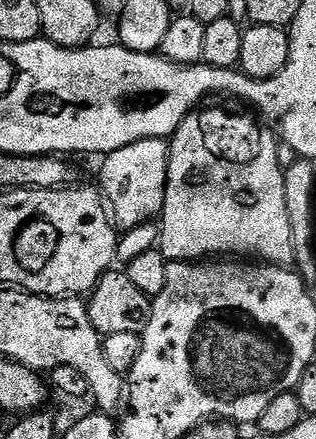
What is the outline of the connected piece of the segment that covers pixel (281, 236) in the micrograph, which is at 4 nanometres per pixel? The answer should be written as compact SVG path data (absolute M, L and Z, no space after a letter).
M204 108L191 113L168 141L169 165L165 205L159 217L159 251L170 262L229 258L234 252L237 258L256 258L278 266L292 265L295 257L291 218L287 218L287 198L283 195L285 169L279 166L274 133L269 130L261 132L260 126L241 112L228 112L225 108Z

